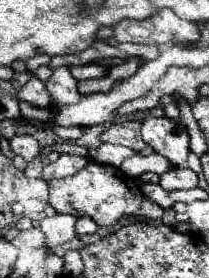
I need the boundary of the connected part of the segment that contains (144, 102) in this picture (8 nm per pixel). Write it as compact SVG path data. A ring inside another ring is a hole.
M152 89L146 97L140 97L140 99L134 99L134 101L124 103L124 105L118 109L118 115L124 117L124 115L130 115L130 113L134 113L134 111L150 111L150 109L154 109L154 107L158 105L160 97L162 97L162 91L160 91L160 89Z

